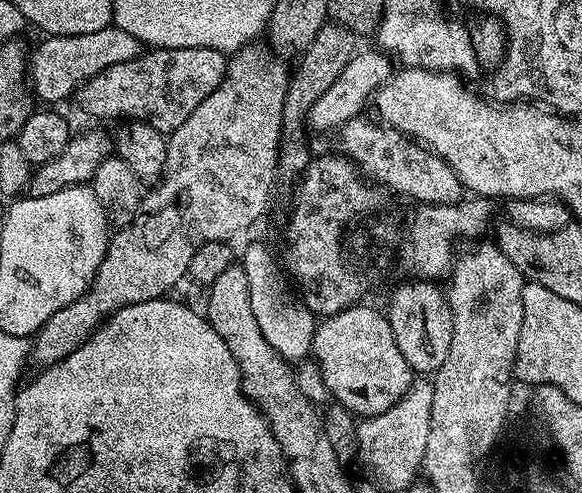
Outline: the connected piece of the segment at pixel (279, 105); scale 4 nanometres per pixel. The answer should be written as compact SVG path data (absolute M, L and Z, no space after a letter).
M251 43L238 50L226 62L226 74L224 79L216 87L216 91L212 91L212 95L208 95L208 99L204 99L204 103L200 103L200 107L196 107L196 111L192 111L192 115L188 115L188 119L184 119L184 123L180 123L180 127L175 133L169 134L166 142L166 163L160 180L153 186L154 189L143 196L138 214L132 219L132 223L125 227L119 228L117 232L111 236L110 241L106 245L106 254L100 263L100 267L96 271L96 275L92 279L90 288L86 290L86 294L79 301L68 303L68 307L64 307L60 311L56 311L56 315L52 315L52 319L48 319L48 323L44 323L44 327L38 330L32 338L32 357L33 360L39 361L39 366L45 367L55 365L58 361L63 361L68 355L72 355L72 351L76 351L76 347L80 347L87 339L93 335L95 329L106 320L112 313L119 313L124 307L135 305L136 303L144 303L145 301L157 301L166 293L181 277L185 278L190 271L190 260L192 255L196 255L196 251L200 247L204 247L204 243L212 243L213 241L229 242L230 237L234 237L237 233L242 233L245 229L250 229L262 217L262 212L266 209L266 204L270 201L270 188L274 185L274 173L278 169L278 151L284 140L282 135L282 112L284 111L284 95L288 91L288 83L290 82L291 70L288 68L287 62L283 58L275 55L265 44Z

